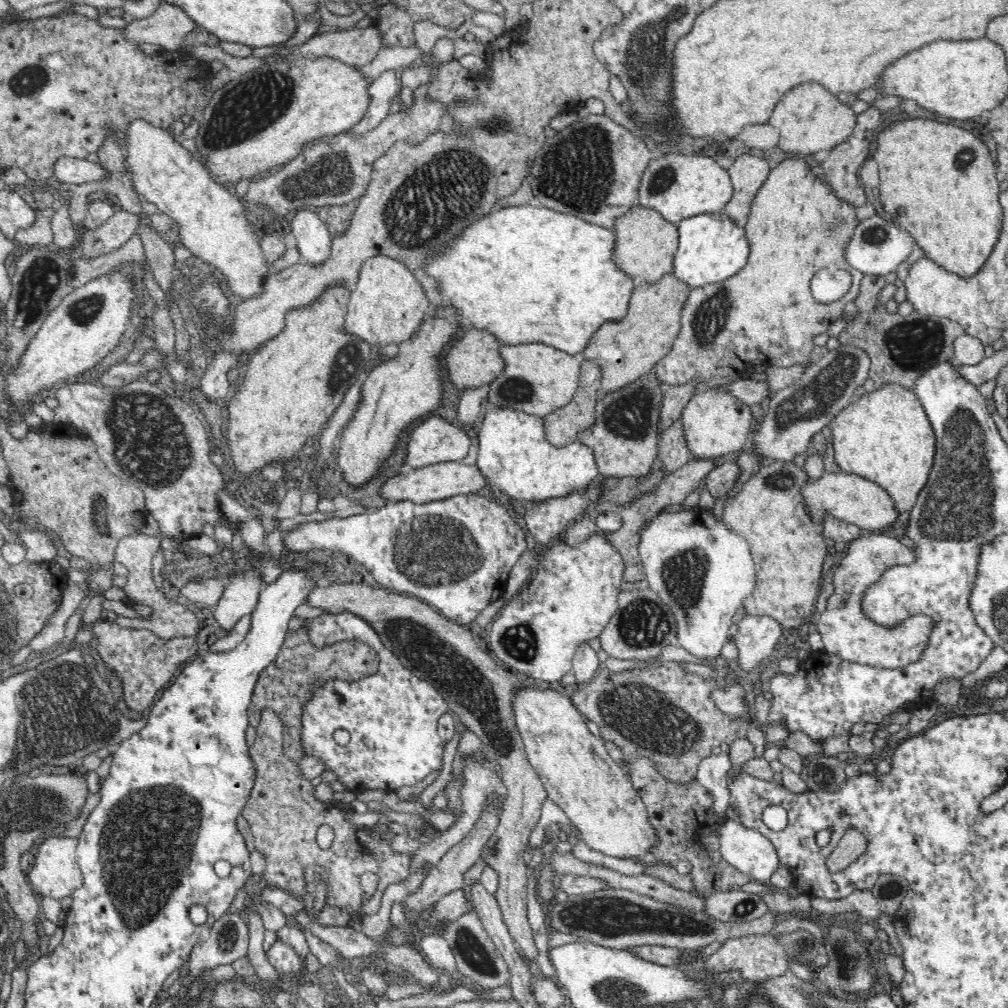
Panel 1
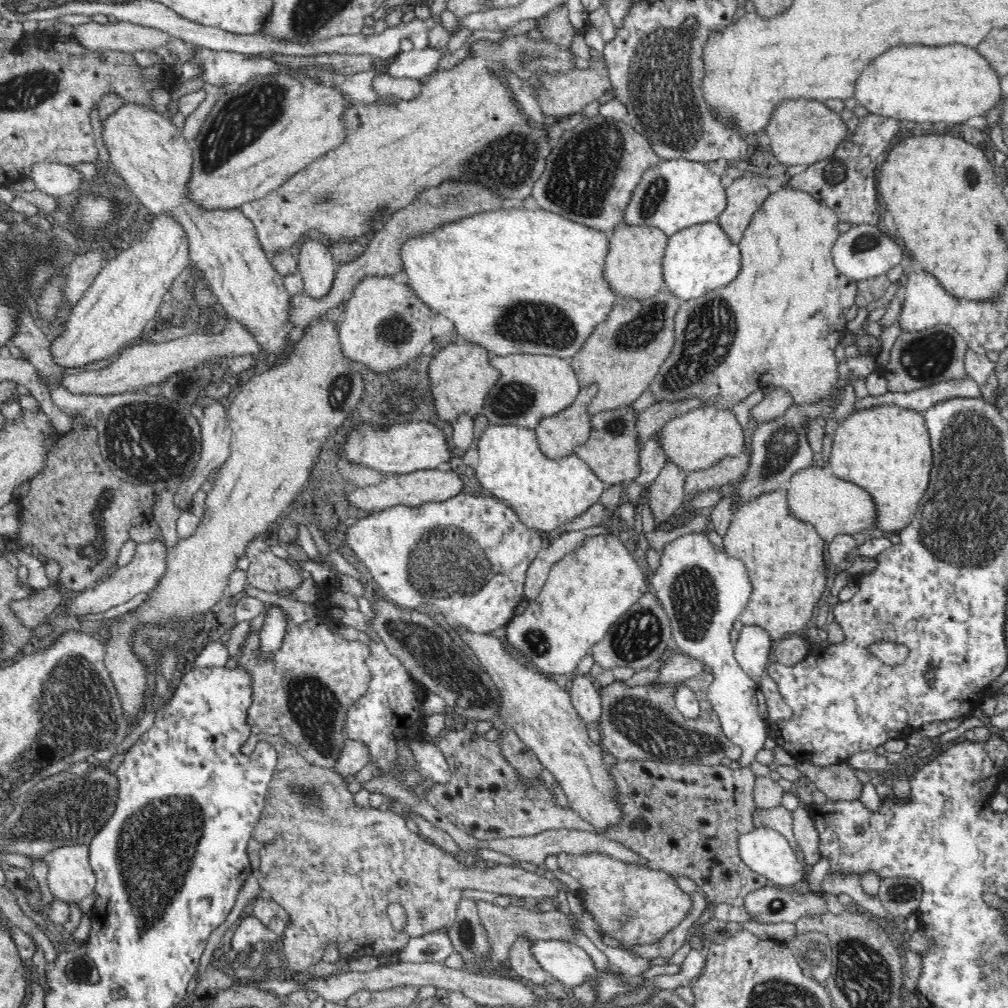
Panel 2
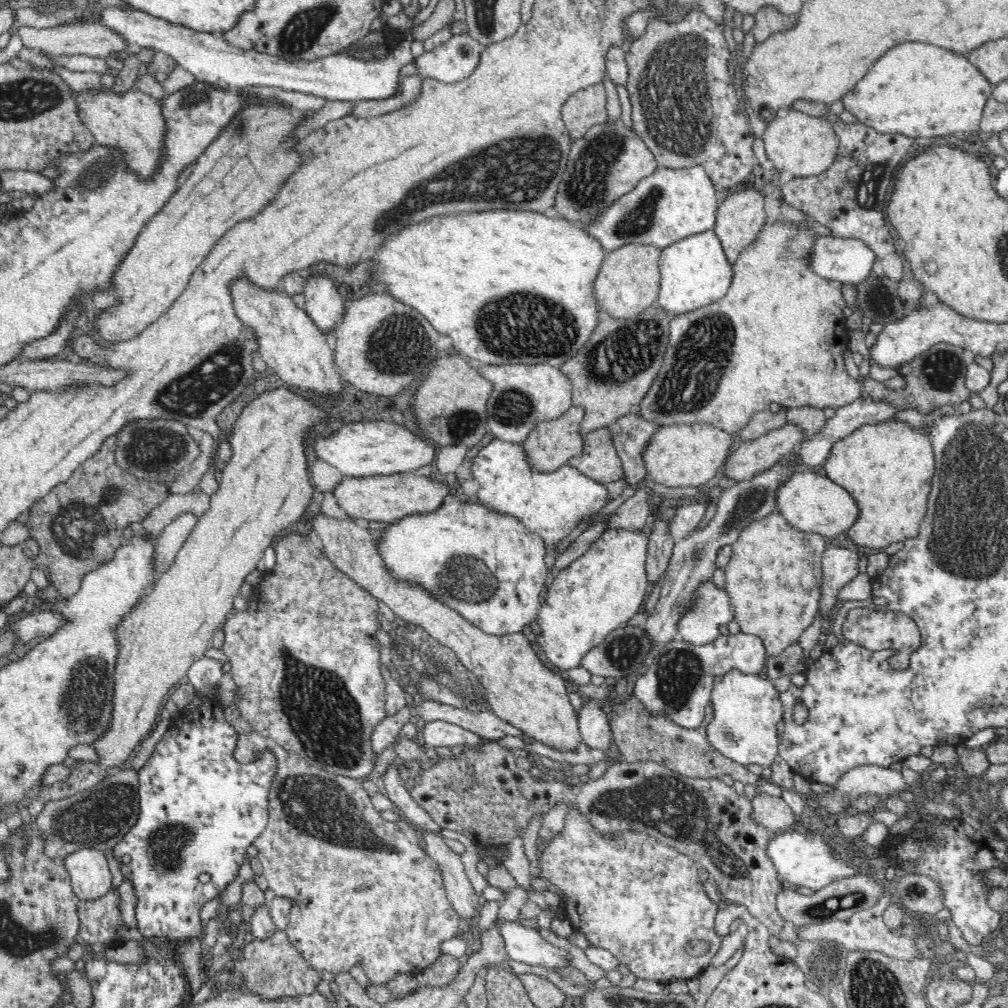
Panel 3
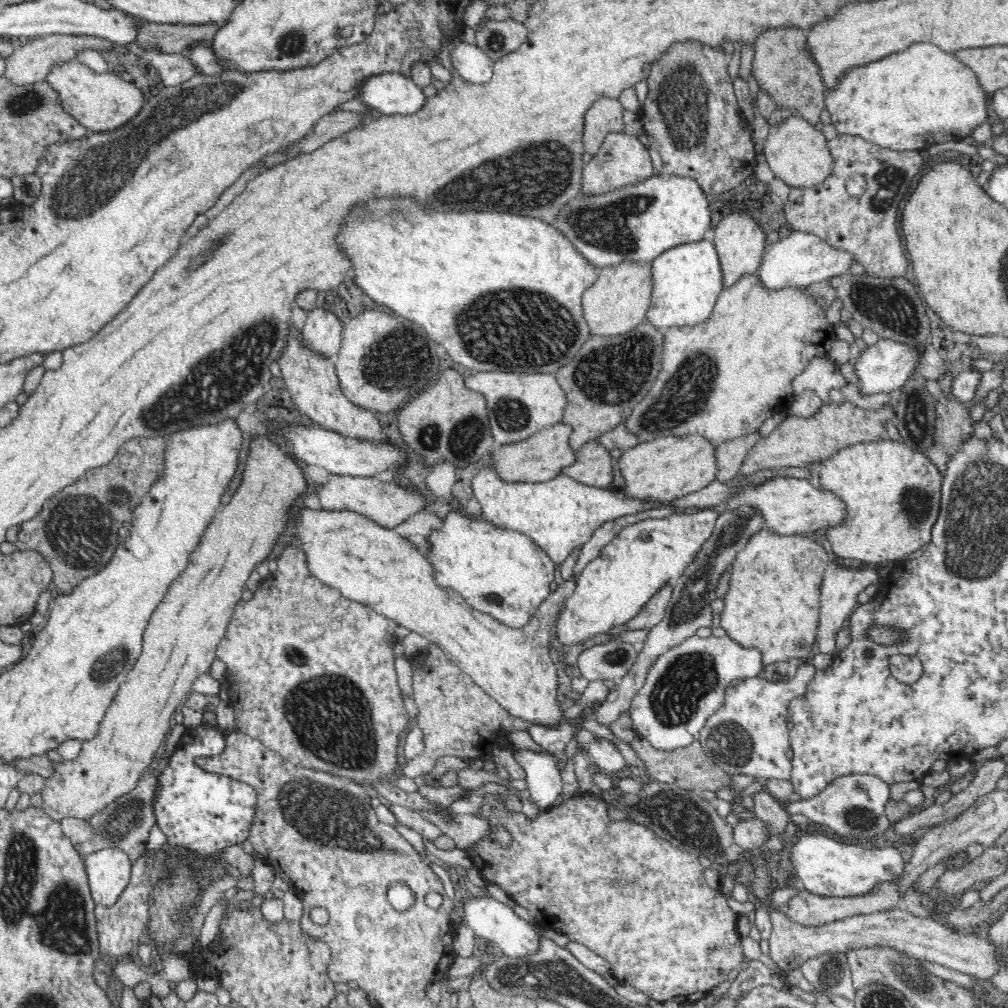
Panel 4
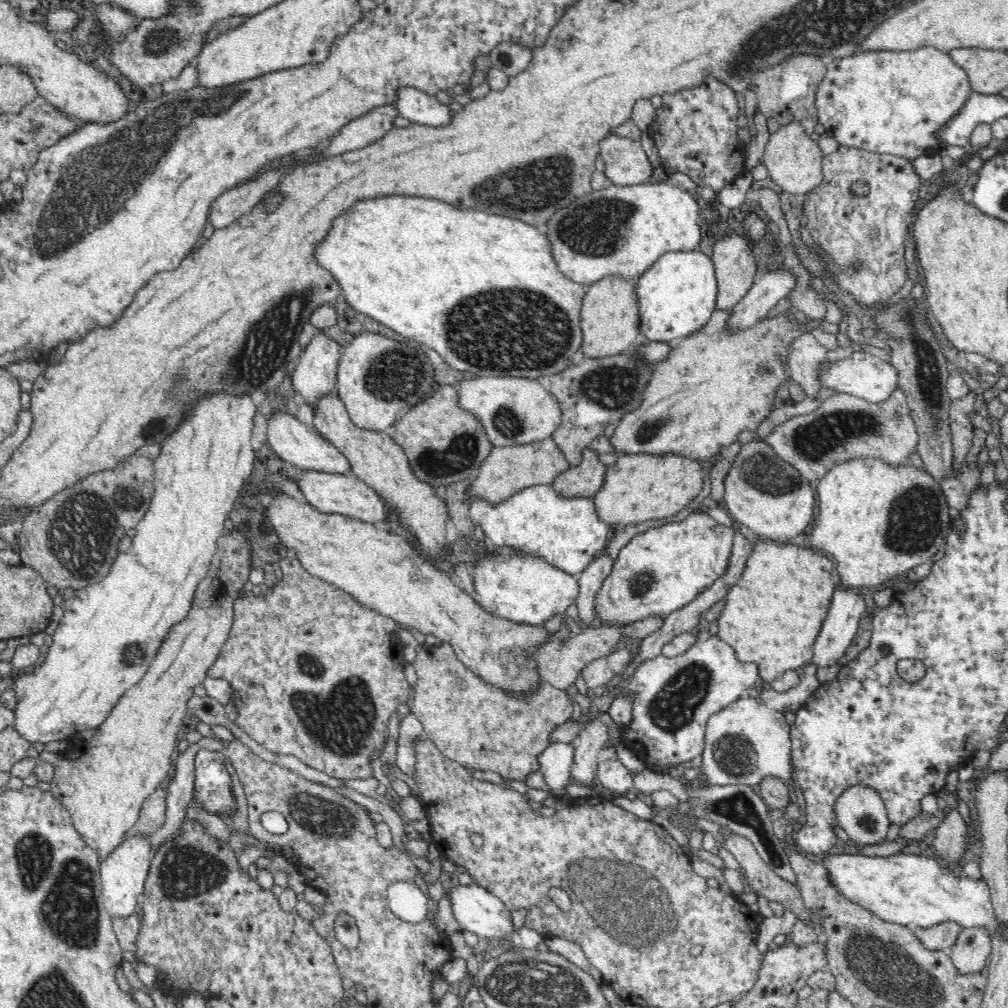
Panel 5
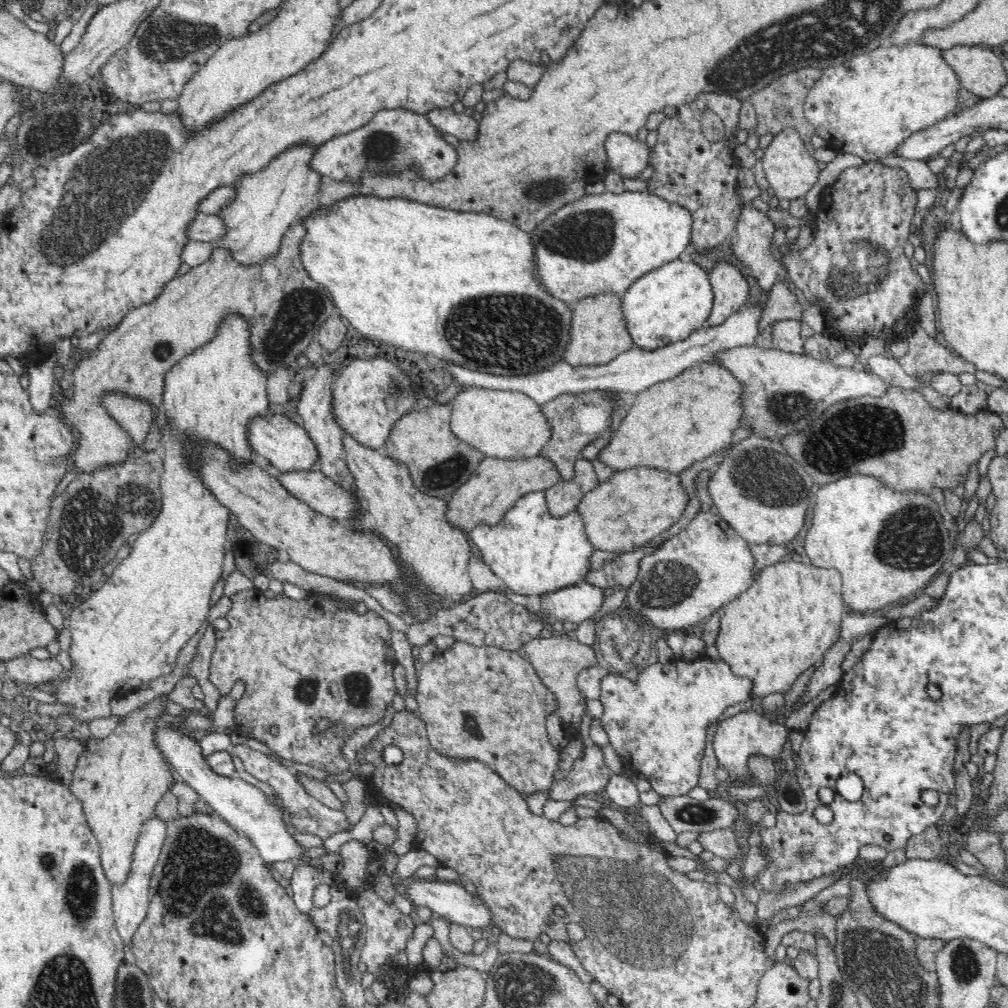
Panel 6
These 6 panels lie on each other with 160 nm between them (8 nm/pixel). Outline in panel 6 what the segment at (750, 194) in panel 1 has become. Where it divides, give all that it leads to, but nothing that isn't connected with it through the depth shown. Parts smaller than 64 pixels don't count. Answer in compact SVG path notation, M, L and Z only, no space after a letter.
M721 262L710 272L713 307L706 326L718 326L747 303L750 288L735 265Z

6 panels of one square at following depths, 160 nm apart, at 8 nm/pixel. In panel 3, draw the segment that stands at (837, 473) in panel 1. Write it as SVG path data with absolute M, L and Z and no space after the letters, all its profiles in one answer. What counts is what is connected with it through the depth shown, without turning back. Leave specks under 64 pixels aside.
M798 470L777 489L777 510L798 530L816 533L824 538L837 537L846 532L859 515L859 508L853 496L824 474L814 470Z

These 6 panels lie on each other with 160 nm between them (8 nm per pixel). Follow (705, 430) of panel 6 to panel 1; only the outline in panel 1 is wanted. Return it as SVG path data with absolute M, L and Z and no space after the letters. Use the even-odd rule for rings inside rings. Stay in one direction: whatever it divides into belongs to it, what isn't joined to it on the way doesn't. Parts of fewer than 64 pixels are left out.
M793 155L791 158L783 160L780 164L777 164L776 168L770 170L764 184L760 187L760 190L756 193L754 197L753 204L751 206L750 214L745 224L745 233L746 238L749 242L749 255L747 258L747 263L736 273L734 276L723 280L720 283L709 284L706 286L698 287L691 289L689 292L687 301L685 302L684 308L681 312L681 327L678 336L674 340L670 352L666 358L662 358L658 362L658 366L655 366L657 378L660 378L661 382L664 382L665 386L676 386L676 384L684 384L684 382L689 382L692 378L699 378L699 382L708 382L712 376L722 376L722 378L732 378L732 380L740 380L746 377L750 366L752 367L752 360L754 362L762 362L767 367L778 366L780 368L786 368L786 366L792 366L792 364L803 364L803 366L810 367L810 356L812 356L812 350L814 350L814 338L819 334L824 334L830 324L834 320L840 318L844 306L848 302L854 301L860 292L860 280L862 280L863 272L852 268L843 257L843 248L845 243L849 241L849 238L855 233L855 228L859 221L855 216L856 208L848 203L842 202L836 194L833 193L833 190L829 187L827 182L824 182L821 178L818 178L814 173L813 168L810 168L808 163L804 160L804 156ZM828 267L839 267L842 270L847 270L852 277L851 287L848 289L848 292L844 294L842 298L838 300L821 303L820 301L814 298L814 295L810 290L810 282L814 278L816 272L820 272L822 268Z

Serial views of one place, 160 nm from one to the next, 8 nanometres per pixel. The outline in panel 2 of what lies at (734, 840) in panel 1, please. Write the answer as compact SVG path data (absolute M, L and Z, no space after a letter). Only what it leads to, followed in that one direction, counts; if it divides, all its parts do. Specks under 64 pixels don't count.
M764 826L755 827L748 834L742 834L738 838L738 853L742 857L742 861L762 876L766 876L770 883L782 888L791 888L801 886L804 883L806 874L810 871L810 866L804 864L802 855L796 854L790 846L790 842L778 831Z

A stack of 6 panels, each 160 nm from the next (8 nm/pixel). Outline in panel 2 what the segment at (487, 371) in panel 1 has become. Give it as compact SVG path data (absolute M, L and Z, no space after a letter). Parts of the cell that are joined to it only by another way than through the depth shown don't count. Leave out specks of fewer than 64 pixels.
M450 340L449 344L437 348L435 355L431 358L428 365L428 378L430 378L430 392L434 398L434 408L441 421L452 425L459 415L470 415L472 419L483 413L485 398L490 389L499 379L499 372L489 363L490 352L475 342L456 342Z

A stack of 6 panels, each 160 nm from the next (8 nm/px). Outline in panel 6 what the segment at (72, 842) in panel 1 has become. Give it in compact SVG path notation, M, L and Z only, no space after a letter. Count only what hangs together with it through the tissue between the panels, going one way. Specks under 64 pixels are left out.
M152 815L142 825L136 846L134 846L134 860L130 866L127 882L124 885L112 885L112 905L115 924L124 944L132 946L132 939L140 924L146 919L150 903L150 878L152 878L154 865L159 859L162 847L166 840L166 822Z

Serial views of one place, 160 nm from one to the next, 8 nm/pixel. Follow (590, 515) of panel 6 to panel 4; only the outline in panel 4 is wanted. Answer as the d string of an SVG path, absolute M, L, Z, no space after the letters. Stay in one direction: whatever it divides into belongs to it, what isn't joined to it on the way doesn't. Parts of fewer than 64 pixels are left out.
M696 434L661 437L626 449L618 459L624 486L617 492L621 496L651 502L672 502L686 494L698 492L716 478L716 449L708 439Z

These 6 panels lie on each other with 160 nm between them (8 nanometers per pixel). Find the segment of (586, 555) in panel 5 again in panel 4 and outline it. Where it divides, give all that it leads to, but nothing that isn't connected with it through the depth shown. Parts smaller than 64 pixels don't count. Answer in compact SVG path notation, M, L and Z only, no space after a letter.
M493 462L485 466L472 480L473 495L476 496L476 500L480 502L482 508L481 517L498 528L515 530L532 539L555 564L562 564L566 558L570 557L574 549L581 548L586 542L589 542L593 538L594 532L608 520L668 505L688 511L718 509L741 488L740 484L728 486L728 483L714 480L709 486L698 492L686 494L672 502L651 502L651 500L621 496L614 490L587 486L562 474L549 482L506 483L496 475Z

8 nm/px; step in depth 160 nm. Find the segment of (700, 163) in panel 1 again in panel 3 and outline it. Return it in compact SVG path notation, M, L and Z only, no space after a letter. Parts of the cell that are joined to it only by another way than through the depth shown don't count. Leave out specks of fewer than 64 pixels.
M658 166L654 174L642 178L628 194L617 198L602 214L589 223L577 224L600 241L605 254L628 244L649 244L664 250L686 236L713 230L722 193L711 180L702 166L678 170Z

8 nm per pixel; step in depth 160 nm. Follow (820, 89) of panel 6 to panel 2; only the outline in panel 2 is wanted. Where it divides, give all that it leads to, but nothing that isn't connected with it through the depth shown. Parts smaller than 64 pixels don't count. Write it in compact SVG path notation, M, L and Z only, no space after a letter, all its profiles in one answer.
M948 44L948 46L894 46L886 54L878 56L855 82L857 104L864 106L869 113L879 114L896 120L910 120L923 123L946 122L959 124L972 116L983 116L1003 100L1001 93L1001 79L992 70L990 63L978 54L975 48L962 44Z

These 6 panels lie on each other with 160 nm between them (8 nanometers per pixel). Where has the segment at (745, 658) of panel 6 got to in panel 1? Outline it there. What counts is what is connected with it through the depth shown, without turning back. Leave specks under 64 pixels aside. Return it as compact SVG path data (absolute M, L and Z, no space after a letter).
M793 462L764 463L759 472L750 478L741 491L725 502L723 523L727 528L735 530L748 541L750 553L755 564L755 588L745 598L743 610L750 616L769 616L774 618L784 629L797 628L805 619L814 617L812 608L820 593L820 574L824 560L829 554L823 525L813 521L807 512L801 489L806 486L808 476Z

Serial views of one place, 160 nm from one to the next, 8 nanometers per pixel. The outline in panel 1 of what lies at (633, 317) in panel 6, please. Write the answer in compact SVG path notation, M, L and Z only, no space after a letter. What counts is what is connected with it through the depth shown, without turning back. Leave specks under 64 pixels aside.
M723 212L690 216L676 225L679 245L673 260L673 273L690 289L720 283L747 263L749 242L745 229Z

